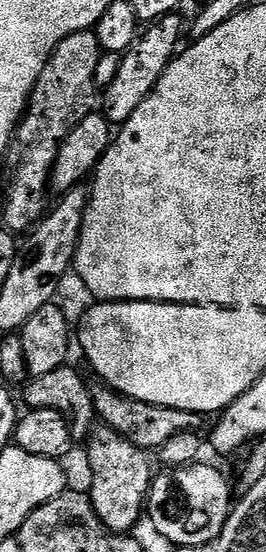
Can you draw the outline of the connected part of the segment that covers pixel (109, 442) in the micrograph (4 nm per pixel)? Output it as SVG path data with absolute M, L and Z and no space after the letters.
M99 426L92 431L85 447L89 454L89 495L91 504L95 507L95 513L101 518L101 522L112 534L127 534L131 527L142 517L145 512L147 493L151 490L153 471L147 461L148 453L144 449L133 446L133 442L126 435L120 434L113 428Z

